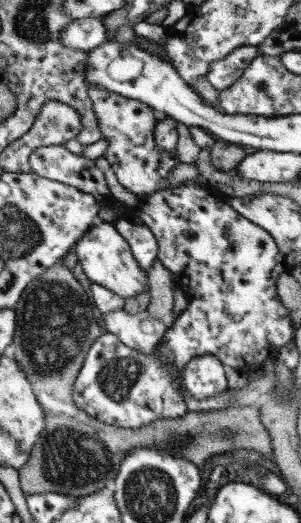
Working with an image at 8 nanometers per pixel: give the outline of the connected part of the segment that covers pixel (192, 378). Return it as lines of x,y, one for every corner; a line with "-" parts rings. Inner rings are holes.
195,355
181,371
182,385
196,401
210,399
226,391
224,365
215,355

